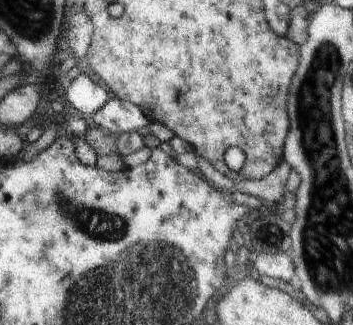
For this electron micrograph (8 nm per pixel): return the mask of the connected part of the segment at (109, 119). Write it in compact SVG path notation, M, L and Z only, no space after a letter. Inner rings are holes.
M111 99L96 111L89 123L107 129L114 136L120 133L133 133L138 129L149 126L150 121L143 112L131 102Z

